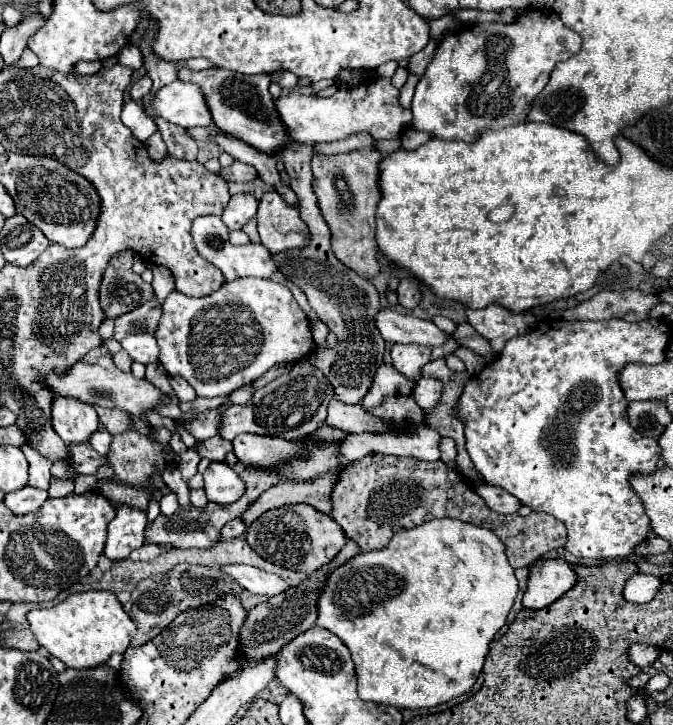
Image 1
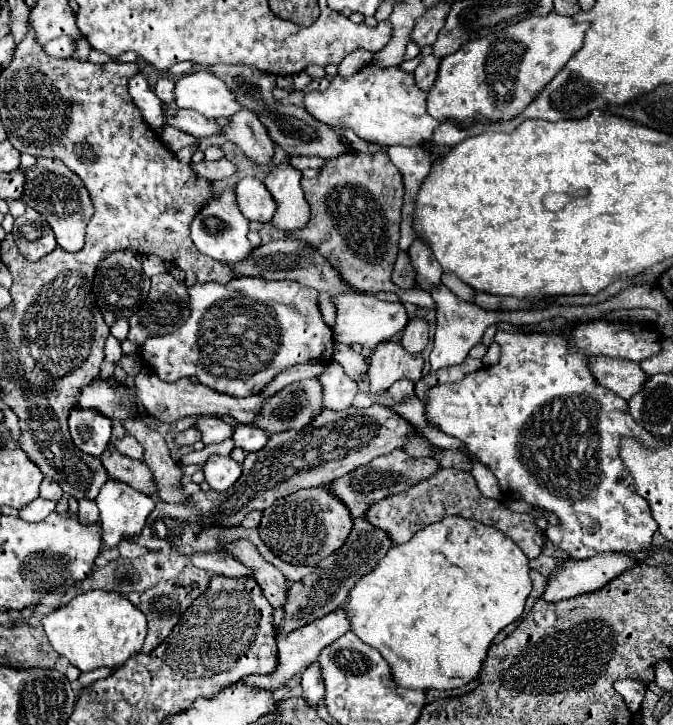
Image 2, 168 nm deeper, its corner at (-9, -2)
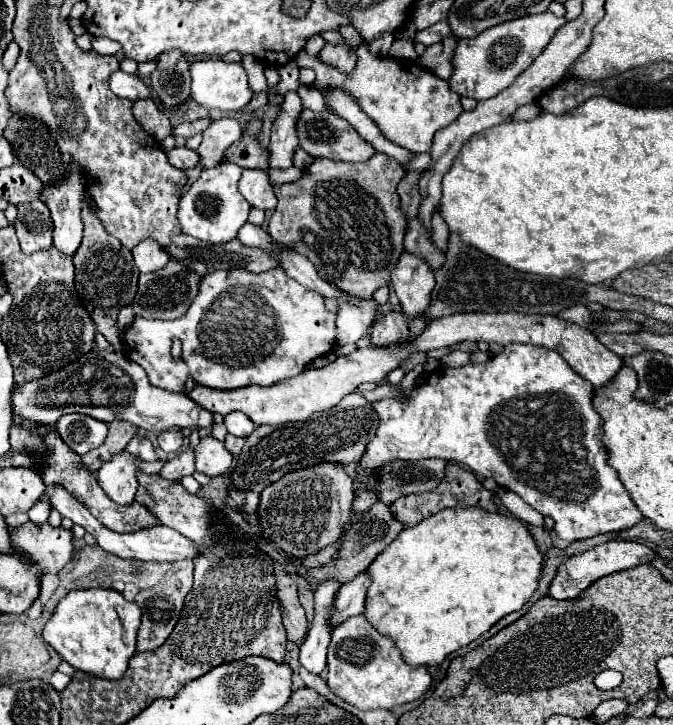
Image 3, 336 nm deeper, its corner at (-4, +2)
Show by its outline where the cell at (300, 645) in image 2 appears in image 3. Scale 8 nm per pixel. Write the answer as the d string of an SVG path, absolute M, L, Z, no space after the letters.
M362 571L350 583L344 583L340 587L338 597L334 601L334 615L332 615L334 625L346 621L352 615L364 613L364 601L366 601L368 587L370 587L370 575L366 575L366 571Z

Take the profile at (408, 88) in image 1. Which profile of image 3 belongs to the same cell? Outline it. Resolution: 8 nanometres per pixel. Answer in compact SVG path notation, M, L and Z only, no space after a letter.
M444 37L440 43L430 45L426 53L418 59L422 67L428 71L434 71L434 75L448 79L452 75L452 57L456 49L456 39L454 37Z

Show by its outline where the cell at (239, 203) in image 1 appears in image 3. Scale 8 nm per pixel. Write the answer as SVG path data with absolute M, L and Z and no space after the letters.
M244 169L238 189L252 207L258 207L264 211L276 207L276 195L274 195L272 183L268 179L268 171Z

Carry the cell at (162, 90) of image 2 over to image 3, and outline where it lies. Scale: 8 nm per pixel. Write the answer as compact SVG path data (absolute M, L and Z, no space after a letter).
M166 51L158 55L156 69L150 73L150 89L166 107L190 101L190 61L182 51Z

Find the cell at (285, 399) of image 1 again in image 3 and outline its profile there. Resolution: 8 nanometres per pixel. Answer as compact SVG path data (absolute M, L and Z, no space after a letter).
M88 351L74 363L44 375L42 379L30 379L30 383L14 385L12 391L12 417L20 417L32 423L54 425L58 417L66 413L84 413L98 421L110 423L124 419L146 431L166 431L182 427L212 427L212 413L194 403L186 393L166 391L150 385L146 371L132 359L118 359L116 351Z

